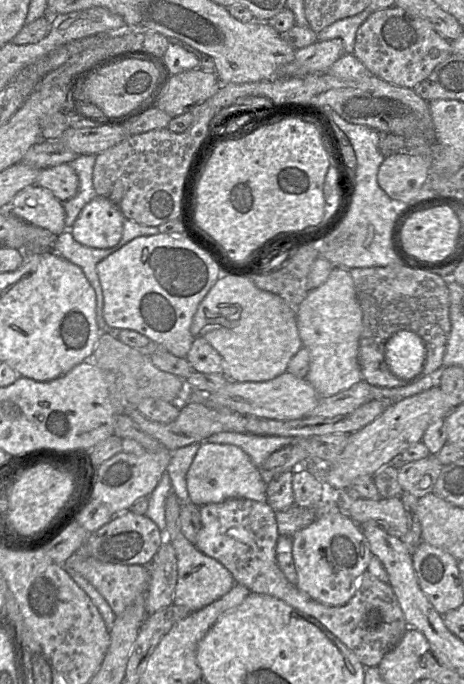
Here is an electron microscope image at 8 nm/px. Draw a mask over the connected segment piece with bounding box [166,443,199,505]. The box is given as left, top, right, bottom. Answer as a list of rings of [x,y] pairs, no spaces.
[[[190,444],[171,452],[171,460],[166,472],[169,475],[172,491],[180,504],[191,503],[186,488],[186,473],[199,449],[199,444]]]

